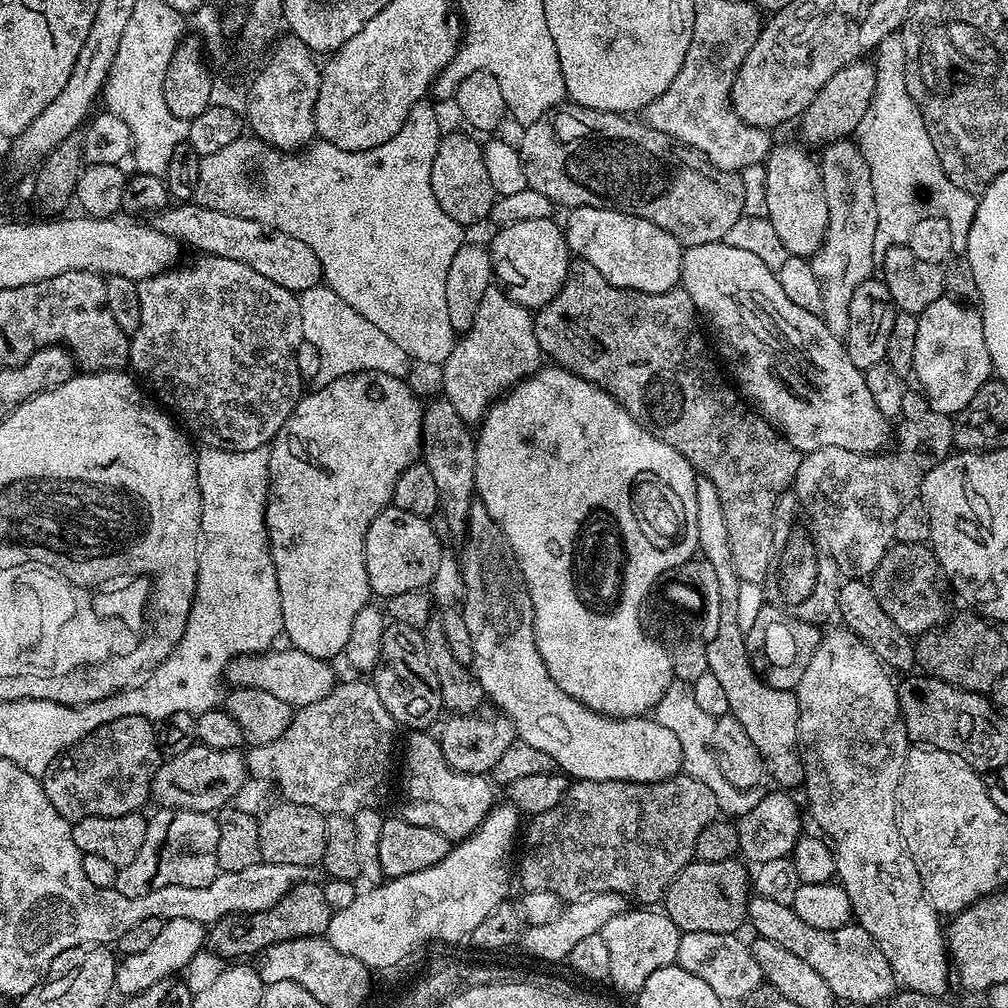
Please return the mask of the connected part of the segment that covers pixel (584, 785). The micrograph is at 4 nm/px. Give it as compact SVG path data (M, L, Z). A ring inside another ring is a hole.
M686 775L672 776L662 782L622 782L621 780L578 780L569 783L566 794L554 810L546 810L542 814L531 817L527 821L528 833L523 833L524 853L520 856L520 884L524 892L534 890L550 890L550 894L559 896L561 901L571 902L579 900L585 896L593 896L596 892L617 892L619 896L627 898L629 901L637 900L637 905L652 906L652 904L663 897L664 892L674 882L674 878L686 865L692 863L696 855L696 843L698 834L706 830L713 820L717 819L718 809L714 802L714 794L710 794L710 786L706 782L698 782L694 778Z

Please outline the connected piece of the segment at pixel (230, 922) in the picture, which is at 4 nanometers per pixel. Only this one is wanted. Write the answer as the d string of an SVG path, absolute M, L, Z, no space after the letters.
M305 882L296 884L270 910L261 912L235 912L223 916L211 925L206 932L206 944L216 956L228 960L224 962L240 962L243 956L255 957L264 953L267 948L278 942L286 942L294 938L307 936L324 936L330 926L332 907L326 902L326 894L319 883Z

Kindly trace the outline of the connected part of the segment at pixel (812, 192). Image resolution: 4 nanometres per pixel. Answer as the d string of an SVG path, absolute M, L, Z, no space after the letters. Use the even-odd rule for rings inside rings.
M777 143L762 165L762 208L789 256L810 258L822 246L828 221L819 163L807 147Z

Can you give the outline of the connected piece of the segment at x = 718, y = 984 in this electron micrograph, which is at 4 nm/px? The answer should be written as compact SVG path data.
M681 932L678 942L676 964L682 970L694 974L694 978L702 978L714 994L718 994L721 1002L728 1000L747 1001L748 996L764 980L758 962L754 962L754 954L747 943L740 941L736 934L702 934L701 932Z

